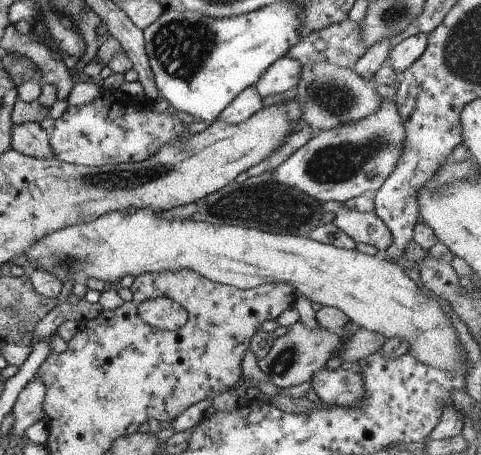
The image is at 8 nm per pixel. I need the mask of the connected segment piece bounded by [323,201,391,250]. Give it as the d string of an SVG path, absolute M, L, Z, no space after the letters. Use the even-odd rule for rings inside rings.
M327 201L323 210L333 214L332 222L356 243L367 243L377 250L387 250L391 244L391 232L374 213L357 212L345 208L341 202Z

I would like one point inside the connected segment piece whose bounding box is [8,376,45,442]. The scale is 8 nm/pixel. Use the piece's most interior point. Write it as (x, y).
(27, 409)

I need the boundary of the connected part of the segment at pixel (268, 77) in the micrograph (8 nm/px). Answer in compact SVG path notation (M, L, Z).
M289 56L279 58L255 82L255 92L259 94L261 100L265 100L265 96L287 92L299 82L301 68L303 65L299 64L297 60L291 60Z

